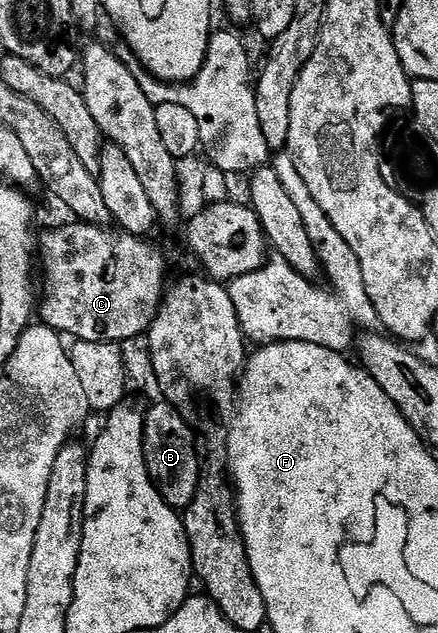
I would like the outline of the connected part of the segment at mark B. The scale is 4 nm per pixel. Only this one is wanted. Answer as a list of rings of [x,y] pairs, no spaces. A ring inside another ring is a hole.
[[[165,399],[159,400],[159,405],[152,406],[150,410],[147,408],[144,416],[146,418],[144,423],[144,459],[148,467],[148,475],[152,479],[156,491],[160,491],[164,503],[168,503],[173,509],[184,511],[192,503],[192,499],[196,495],[196,487],[200,483],[202,463],[198,455],[198,442],[194,430],[182,418],[180,411],[176,411],[176,407],[172,407]]]

